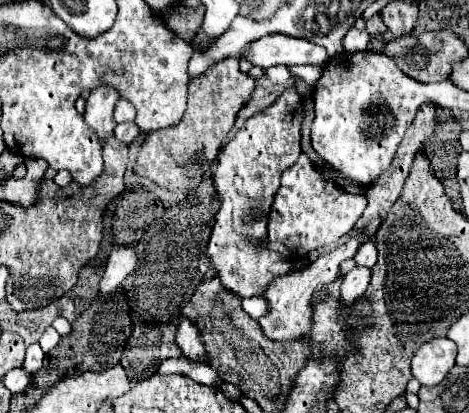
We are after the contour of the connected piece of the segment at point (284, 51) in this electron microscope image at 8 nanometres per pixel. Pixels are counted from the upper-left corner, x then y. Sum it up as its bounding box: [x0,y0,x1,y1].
[241,35,329,69]

